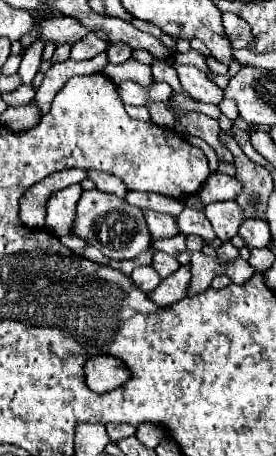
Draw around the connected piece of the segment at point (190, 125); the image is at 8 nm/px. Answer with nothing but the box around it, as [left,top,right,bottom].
[181,114,233,162]

